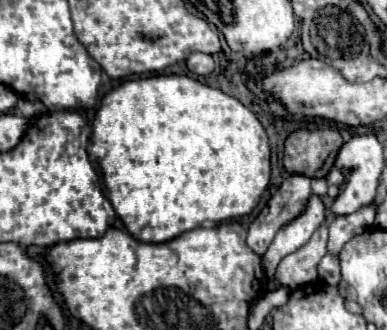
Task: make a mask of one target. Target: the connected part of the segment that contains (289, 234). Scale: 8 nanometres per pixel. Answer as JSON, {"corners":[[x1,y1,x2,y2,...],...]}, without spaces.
{"corners":[[312,194,312,200,308,200,308,208,304,210,304,216,300,216,300,220,292,220,292,224,286,224,276,234,274,242,262,256,262,266,266,270,266,276,274,278,278,262,284,256,302,248,322,222,324,222,324,204,316,194]]}

